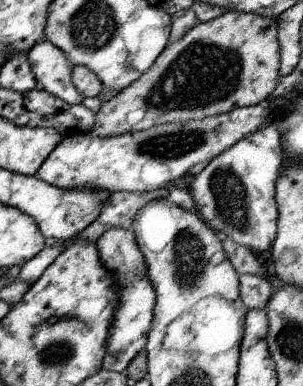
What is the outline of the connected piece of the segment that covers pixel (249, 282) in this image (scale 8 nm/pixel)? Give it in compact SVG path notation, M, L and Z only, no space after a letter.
M240 275L240 299L248 311L264 309L276 289L276 283L258 275Z

